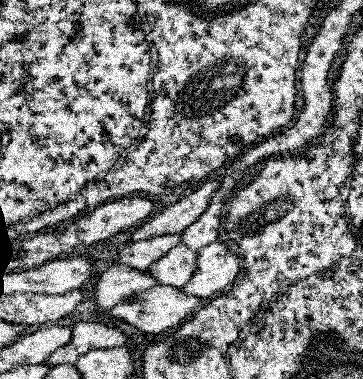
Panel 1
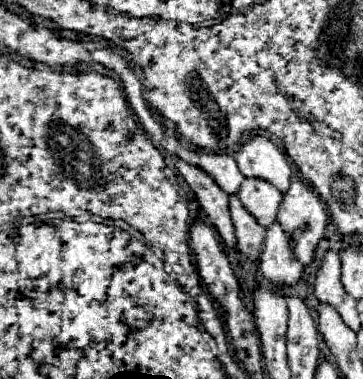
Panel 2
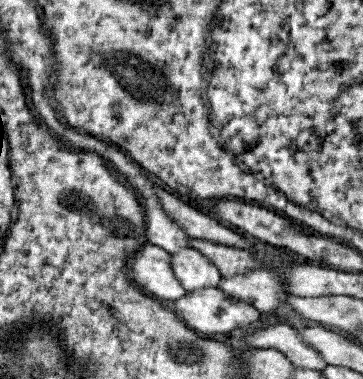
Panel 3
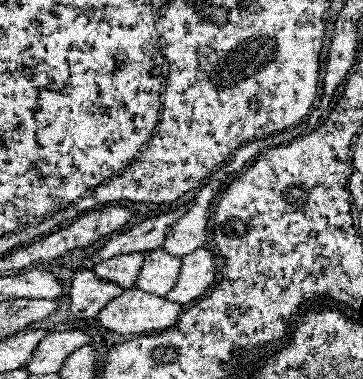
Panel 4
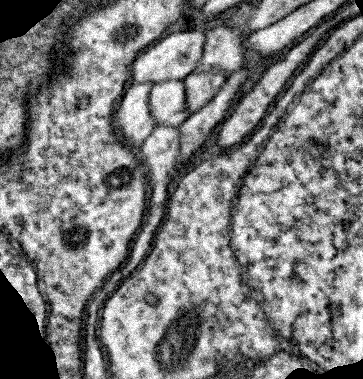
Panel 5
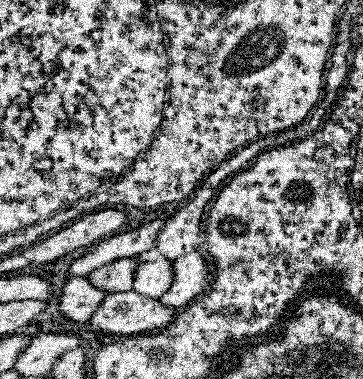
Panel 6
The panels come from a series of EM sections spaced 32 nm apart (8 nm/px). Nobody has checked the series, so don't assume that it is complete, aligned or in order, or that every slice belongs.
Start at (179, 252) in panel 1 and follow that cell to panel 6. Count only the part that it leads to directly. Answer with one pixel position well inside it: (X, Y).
(154, 274)

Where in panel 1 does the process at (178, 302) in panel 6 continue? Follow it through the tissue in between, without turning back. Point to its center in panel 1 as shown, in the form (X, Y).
(217, 268)

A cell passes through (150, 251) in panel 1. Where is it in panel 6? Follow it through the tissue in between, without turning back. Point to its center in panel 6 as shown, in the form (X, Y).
(118, 277)

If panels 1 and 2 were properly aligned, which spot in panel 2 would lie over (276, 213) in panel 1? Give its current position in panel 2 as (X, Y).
(205, 95)

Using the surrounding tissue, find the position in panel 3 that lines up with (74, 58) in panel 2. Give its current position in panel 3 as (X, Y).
(49, 82)

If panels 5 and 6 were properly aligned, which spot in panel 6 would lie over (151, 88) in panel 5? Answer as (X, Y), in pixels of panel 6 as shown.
(164, 294)

